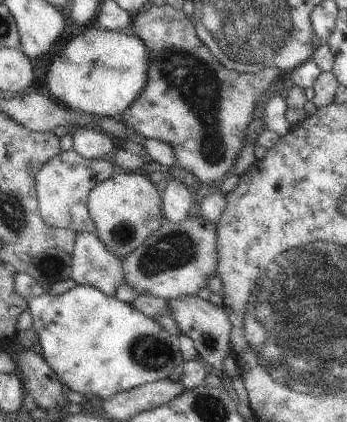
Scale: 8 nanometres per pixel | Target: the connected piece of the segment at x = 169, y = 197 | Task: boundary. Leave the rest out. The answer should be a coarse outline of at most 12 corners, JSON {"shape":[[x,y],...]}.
{"shape":[[171,181],[161,194],[164,219],[188,216],[198,190]]}

